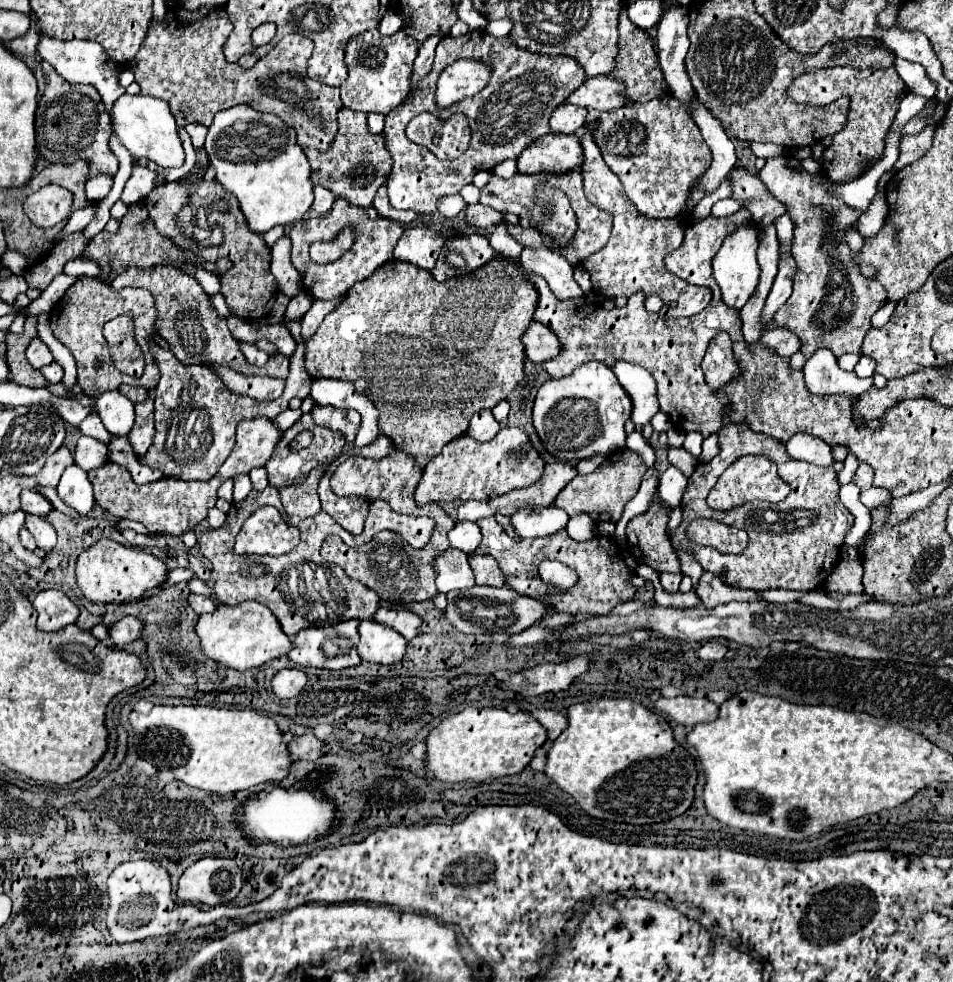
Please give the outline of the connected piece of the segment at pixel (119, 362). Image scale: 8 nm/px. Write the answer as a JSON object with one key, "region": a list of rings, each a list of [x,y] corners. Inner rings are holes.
{"region":[[[118,316],[110,320],[104,326],[104,336],[106,336],[106,342],[110,344],[114,366],[128,376],[140,378],[144,370],[144,358],[142,358],[140,346],[136,344],[134,324],[130,316]]]}

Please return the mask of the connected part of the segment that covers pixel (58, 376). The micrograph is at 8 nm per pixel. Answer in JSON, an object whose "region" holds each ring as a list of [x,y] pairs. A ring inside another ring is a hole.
{"region":[[[52,362],[50,366],[44,366],[40,372],[42,372],[44,378],[46,378],[48,382],[52,382],[52,384],[62,382],[62,376],[64,376],[64,370],[62,370],[62,366],[60,366],[58,362]]]}

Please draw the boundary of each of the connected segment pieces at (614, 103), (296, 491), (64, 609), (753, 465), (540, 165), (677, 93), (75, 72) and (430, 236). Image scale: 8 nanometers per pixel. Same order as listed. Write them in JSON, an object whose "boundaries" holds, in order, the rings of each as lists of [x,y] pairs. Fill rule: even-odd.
{"boundaries":[[[[600,76],[600,78],[588,78],[586,84],[582,84],[566,102],[574,106],[584,106],[588,110],[604,112],[604,110],[622,108],[632,100],[626,98],[624,84],[620,80],[610,76]]],[[[318,466],[316,470],[312,470],[312,474],[308,474],[308,478],[304,482],[284,486],[278,490],[280,500],[282,500],[282,504],[290,516],[308,518],[308,516],[316,516],[320,512],[318,482],[324,476],[326,468],[328,466]]],[[[44,590],[36,594],[34,608],[38,610],[38,628],[44,632],[58,632],[74,624],[80,610],[62,590]]],[[[747,455],[732,463],[718,478],[716,486],[708,494],[708,504],[716,510],[728,510],[750,500],[778,502],[778,500],[784,500],[788,492],[790,492],[790,486],[782,478],[778,478],[776,464],[770,458],[762,455]]],[[[548,134],[540,140],[536,140],[530,148],[526,148],[520,158],[518,158],[518,172],[520,174],[566,174],[568,170],[576,170],[582,168],[582,146],[580,146],[580,138],[578,134]]],[[[682,6],[668,10],[657,27],[656,48],[670,94],[678,98],[682,106],[688,108],[688,102],[696,96],[696,92],[684,68],[684,58],[690,46],[686,28],[688,28],[688,10]]],[[[40,36],[36,52],[64,80],[68,80],[72,84],[90,84],[90,86],[94,86],[100,92],[100,98],[102,98],[108,114],[112,112],[112,102],[116,102],[116,98],[120,98],[120,94],[126,92],[118,82],[118,64],[112,62],[112,58],[108,58],[104,48],[96,42],[92,42],[92,40],[64,42],[64,40],[56,40],[56,38],[50,38],[50,36]]],[[[412,226],[406,228],[400,242],[394,248],[394,260],[404,260],[410,264],[416,264],[418,268],[424,268],[432,272],[432,266],[436,264],[436,258],[444,244],[454,238],[462,236],[464,232],[436,232],[426,226]]]]}

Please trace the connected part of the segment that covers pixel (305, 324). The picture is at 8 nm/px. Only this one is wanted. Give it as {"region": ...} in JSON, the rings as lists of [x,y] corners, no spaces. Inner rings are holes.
{"region":[[[340,296],[340,298],[334,298],[332,302],[314,300],[312,308],[310,308],[310,310],[304,314],[304,318],[302,318],[302,336],[304,336],[304,338],[310,338],[310,336],[318,330],[320,322],[326,318],[326,314],[330,314],[344,298],[346,298],[346,296]]]}

